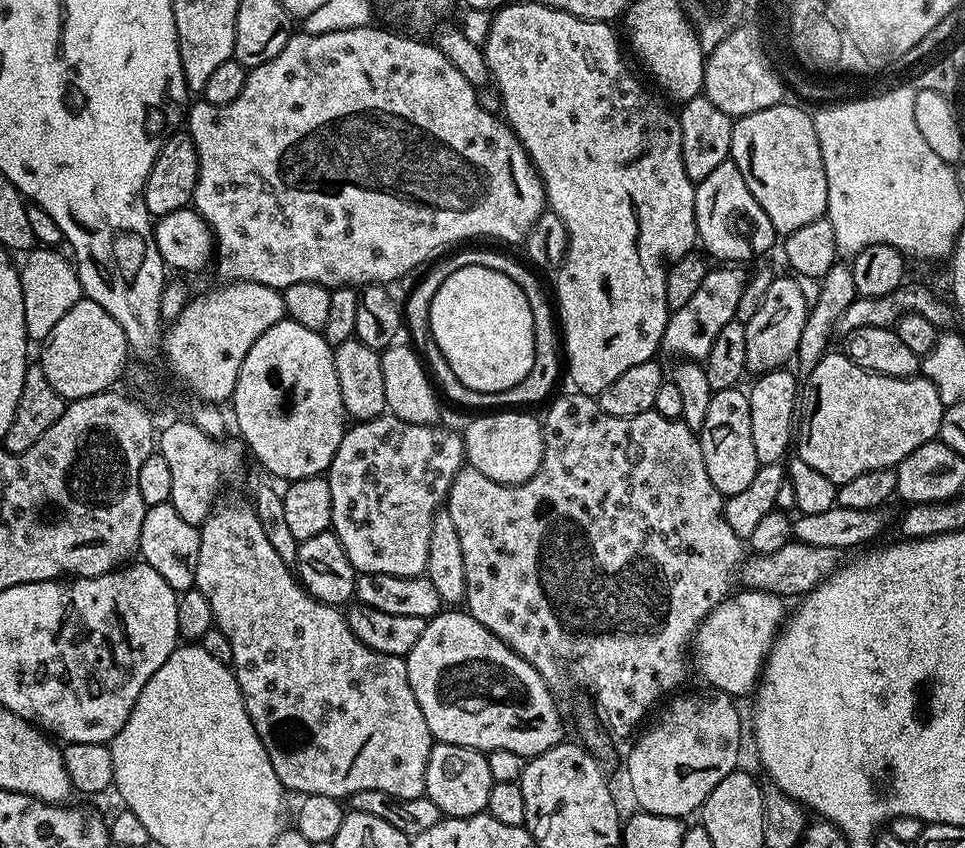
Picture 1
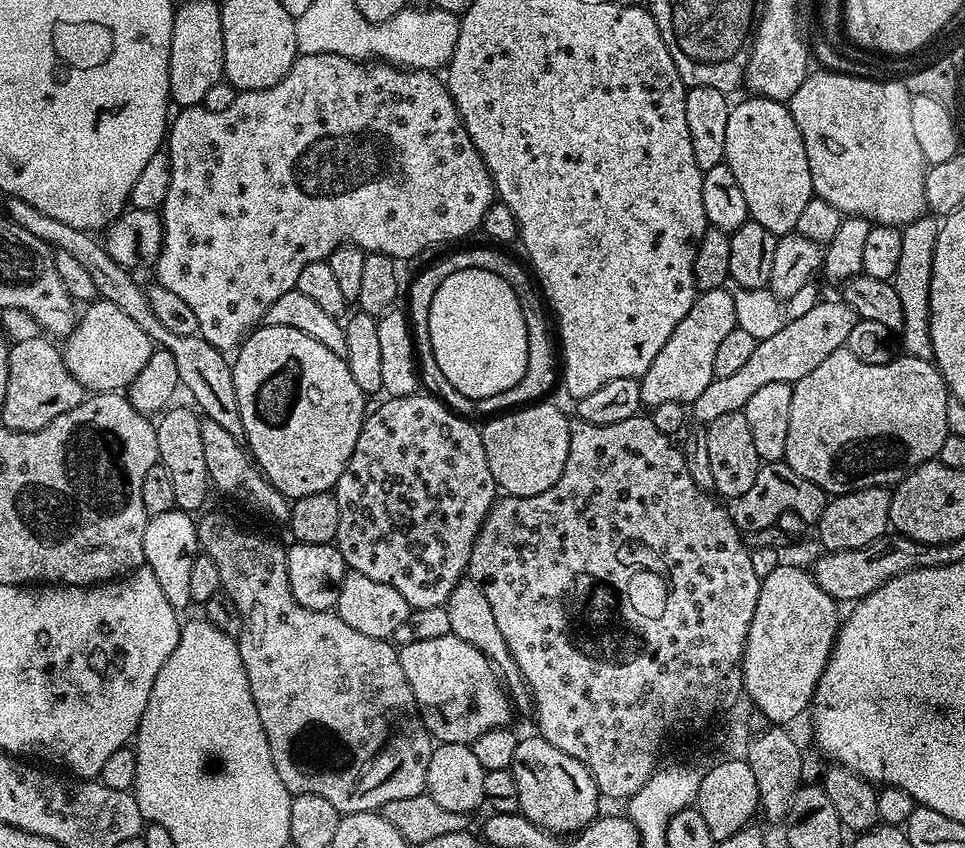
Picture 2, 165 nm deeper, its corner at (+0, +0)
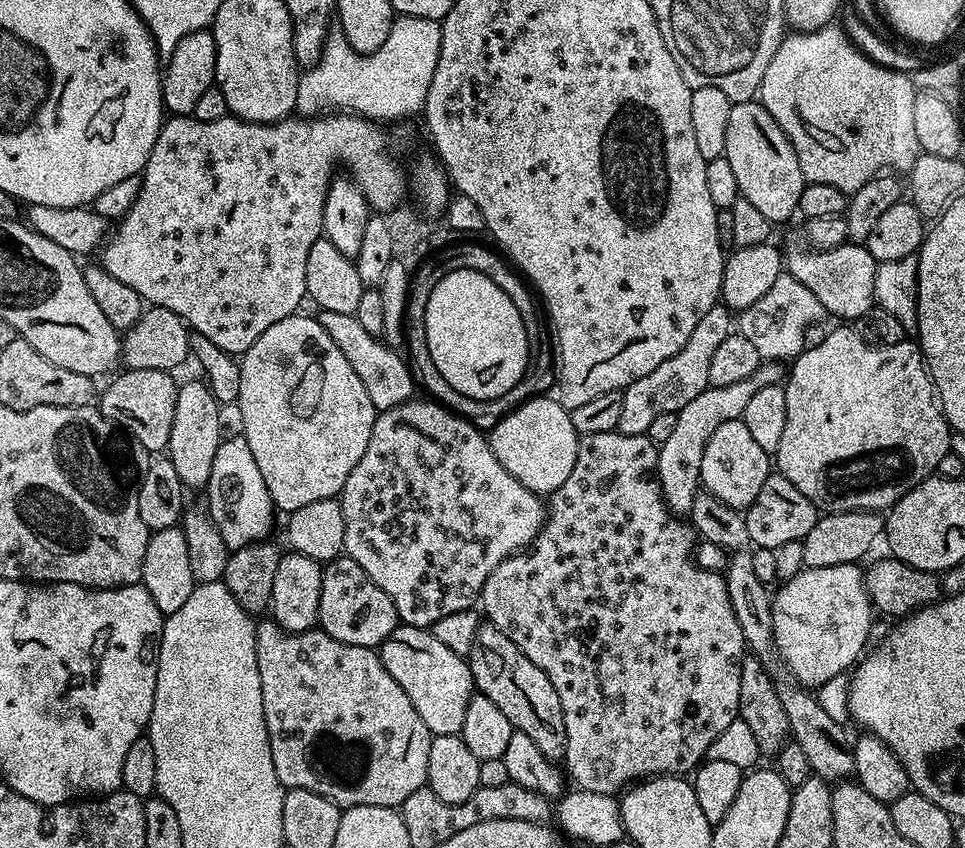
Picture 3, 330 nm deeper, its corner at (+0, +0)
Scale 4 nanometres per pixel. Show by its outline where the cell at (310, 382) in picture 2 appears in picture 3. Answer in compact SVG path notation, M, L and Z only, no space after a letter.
M293 314L282 318L282 322L274 322L274 326L270 326L270 330L266 330L266 334L262 334L262 338L258 338L258 342L254 342L254 346L250 346L250 350L243 353L239 361L241 386L238 387L238 396L235 401L238 407L240 406L240 424L244 427L242 439L250 446L250 454L254 454L254 462L258 462L258 470L266 482L266 490L270 490L273 505L284 514L298 510L310 502L318 502L322 498L339 497L346 478L350 478L350 470L358 466L362 454L366 454L366 446L370 446L370 430L374 430L374 422L378 415L374 402L370 402L370 394L366 394L366 386L362 386L362 378L354 374L354 366L350 366L342 350L334 346L334 338L330 338L330 334L322 330L319 319L315 315L300 315Z

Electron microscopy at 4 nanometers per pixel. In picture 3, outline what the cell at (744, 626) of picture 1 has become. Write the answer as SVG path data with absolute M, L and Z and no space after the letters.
M856 564L804 568L794 578L783 581L772 596L774 642L780 663L796 683L817 690L835 676L847 673L865 655L872 616L874 609L864 588L864 573Z

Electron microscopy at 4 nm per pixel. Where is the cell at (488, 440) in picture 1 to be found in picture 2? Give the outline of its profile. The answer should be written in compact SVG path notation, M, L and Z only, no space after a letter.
M533 402L515 410L491 417L488 425L480 428L486 462L494 474L497 489L510 496L542 494L562 478L566 454L570 454L570 420L560 408L549 402Z

